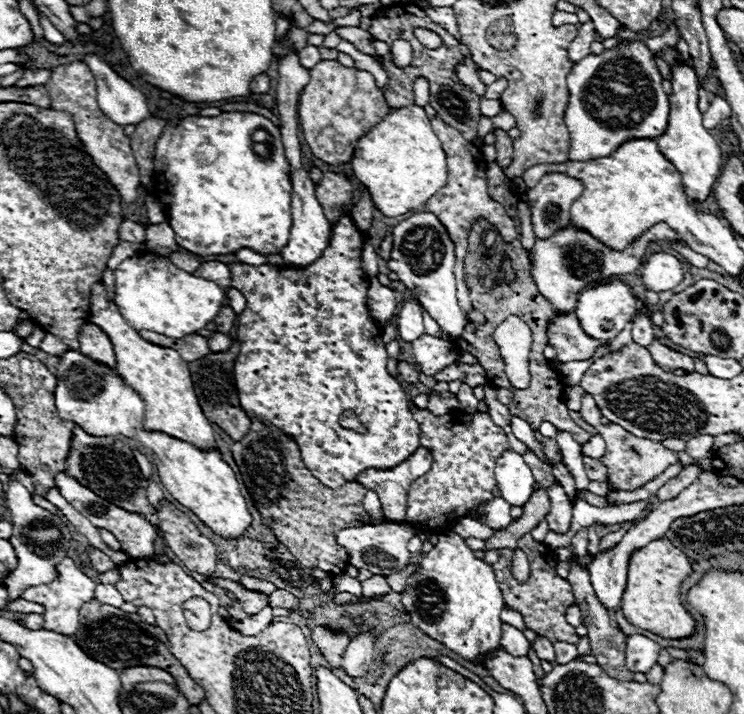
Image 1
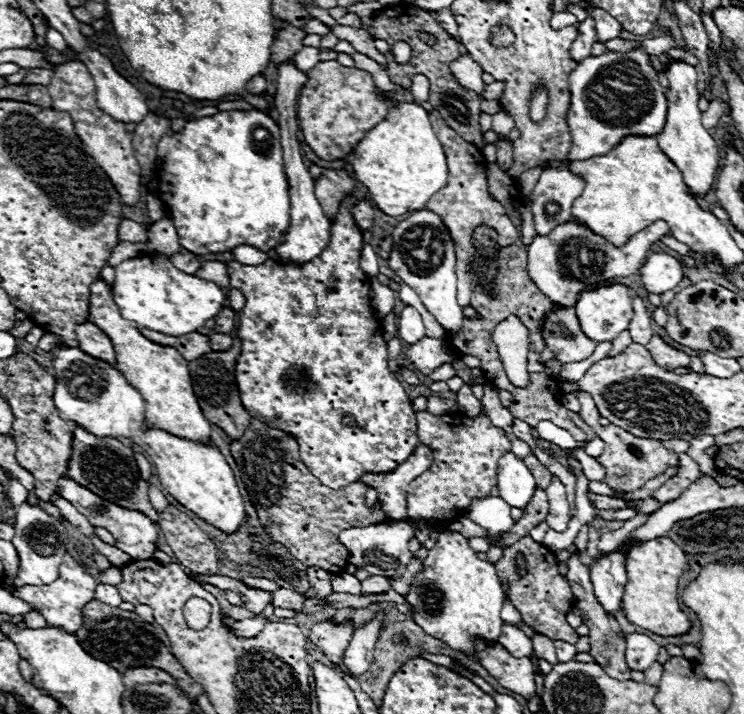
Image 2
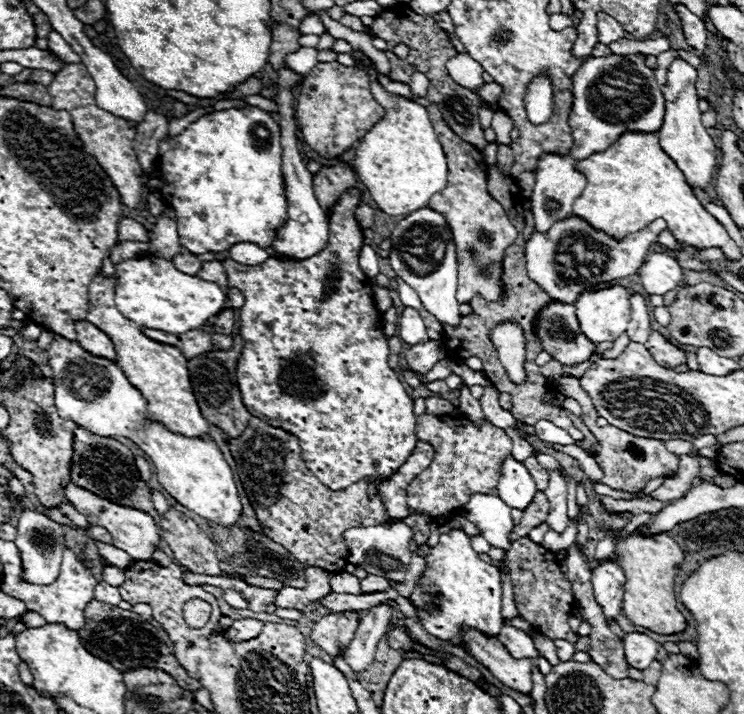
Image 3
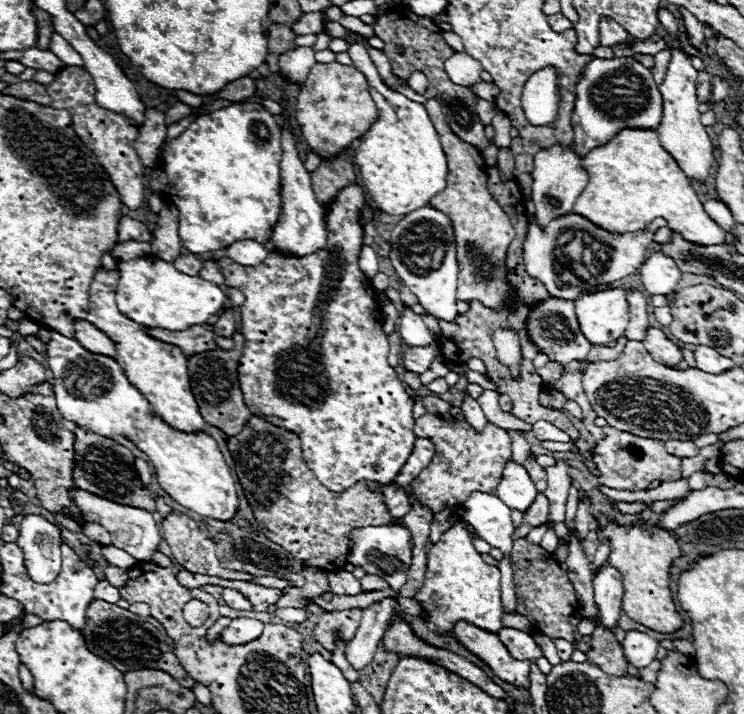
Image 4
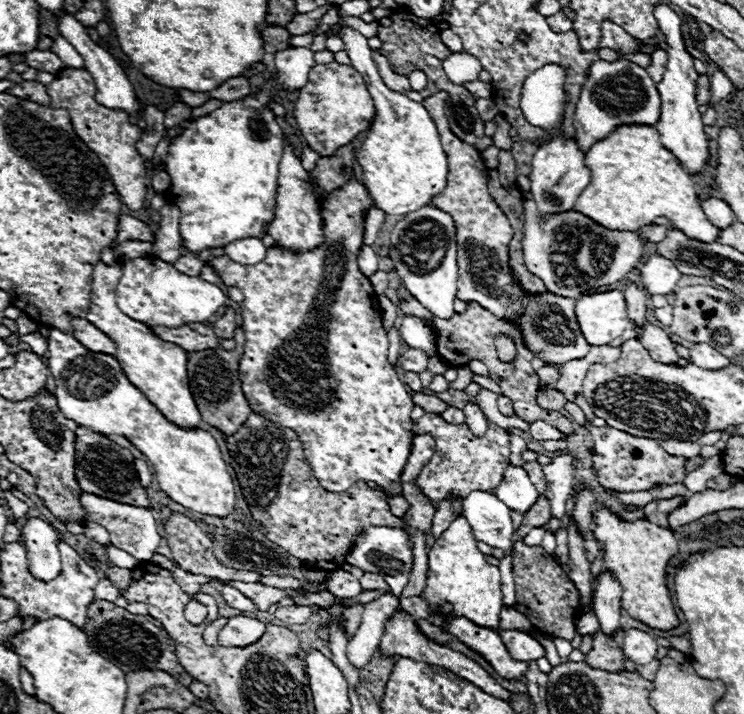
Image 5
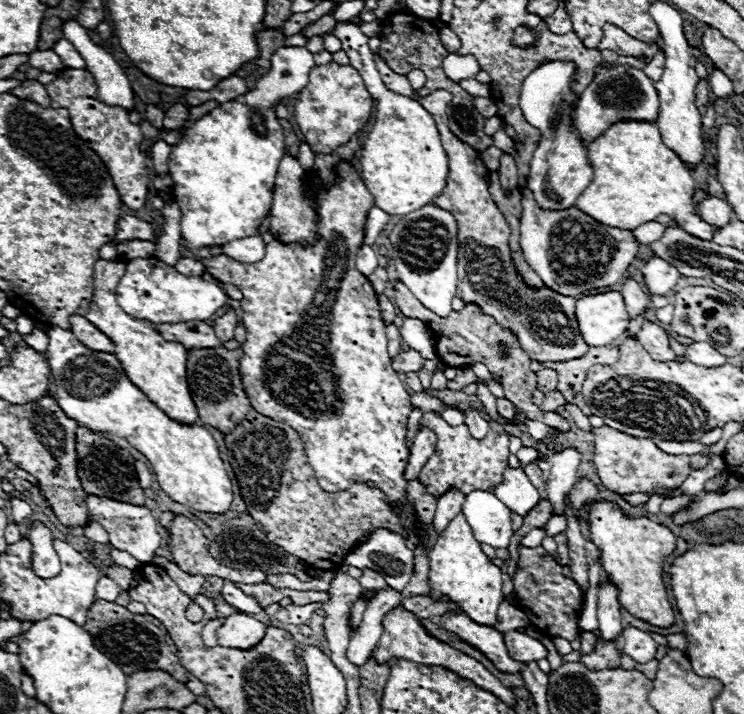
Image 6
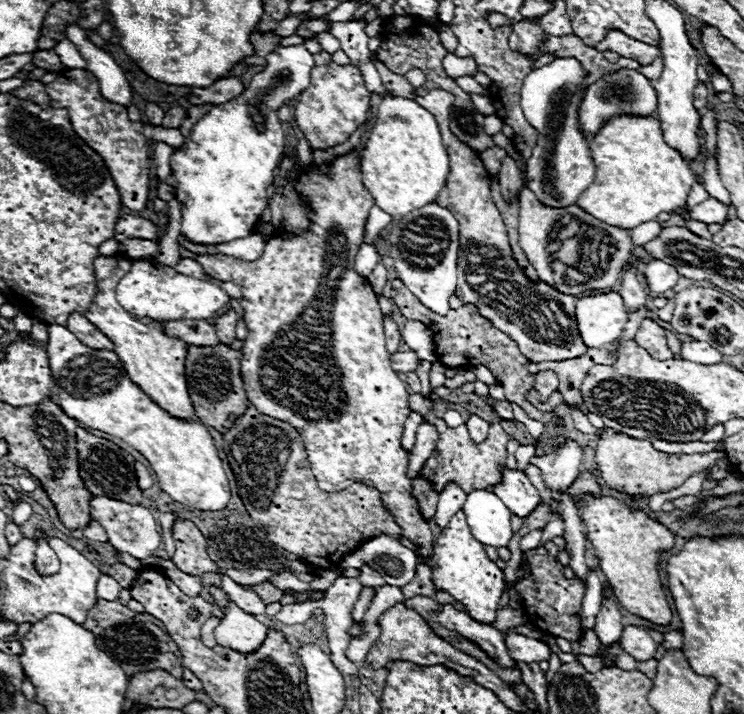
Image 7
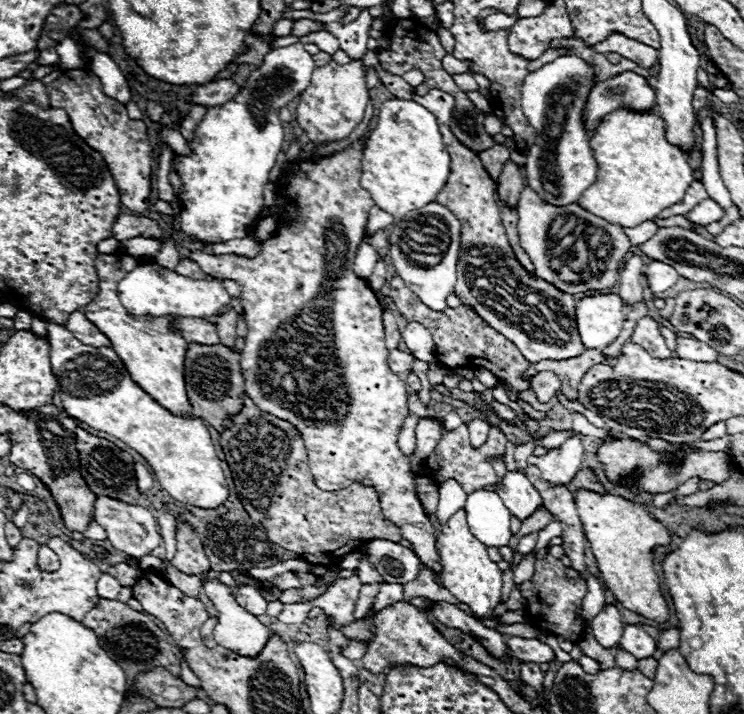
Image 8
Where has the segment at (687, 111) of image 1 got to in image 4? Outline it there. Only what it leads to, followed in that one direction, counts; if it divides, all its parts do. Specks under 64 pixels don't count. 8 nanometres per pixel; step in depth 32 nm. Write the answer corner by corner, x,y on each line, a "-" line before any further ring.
670,48
670,52
672,52
672,62
668,64
664,84
660,84
660,94
664,100
664,114
658,126
660,144
678,162
678,166
684,170
684,174
690,180
706,182
706,178
710,176
710,168
714,164
714,146
700,122
700,110
696,98
698,72
692,68
690,60
682,54
680,48

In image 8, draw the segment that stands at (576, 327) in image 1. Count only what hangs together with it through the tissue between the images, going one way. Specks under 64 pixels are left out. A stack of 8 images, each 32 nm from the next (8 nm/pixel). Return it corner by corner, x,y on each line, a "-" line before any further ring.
432,88
426,96
414,96
418,104
428,108
436,116
442,140
452,156
452,174
448,184
436,196
436,202
446,206
462,224
460,230
460,256
458,256
458,282
454,294
462,304
474,306
480,318
484,318
492,328
504,332
530,360
536,364
540,360
568,360
580,356
586,348
580,340
576,328
576,300
572,294
552,288
546,280
532,278
514,258
510,248
500,210
494,202
494,180
484,170
476,152
464,146
450,130
454,96

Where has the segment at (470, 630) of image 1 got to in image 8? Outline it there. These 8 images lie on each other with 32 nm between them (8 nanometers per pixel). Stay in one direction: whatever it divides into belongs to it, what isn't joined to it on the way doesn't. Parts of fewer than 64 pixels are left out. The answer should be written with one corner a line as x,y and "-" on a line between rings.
458,510
442,526
442,532
436,538
436,550
442,564
442,572
434,574
436,584
450,590
462,604
472,610
478,620
494,618
492,612
498,606
502,594
502,570
496,566
496,562
488,558
486,546
480,544
480,540
476,540
476,536
472,536
472,532
468,530
464,510

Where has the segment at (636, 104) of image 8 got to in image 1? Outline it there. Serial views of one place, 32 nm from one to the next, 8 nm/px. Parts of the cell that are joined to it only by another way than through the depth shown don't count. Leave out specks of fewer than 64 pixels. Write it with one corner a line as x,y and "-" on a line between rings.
624,38
618,48
608,48
602,54
588,54
584,60
576,62
568,74
568,108
564,112
564,122
570,132
570,160
586,162
594,158
610,156
626,140
634,138
658,138
666,132
670,116
670,100
662,88
662,74
656,66
656,56
648,50
646,40

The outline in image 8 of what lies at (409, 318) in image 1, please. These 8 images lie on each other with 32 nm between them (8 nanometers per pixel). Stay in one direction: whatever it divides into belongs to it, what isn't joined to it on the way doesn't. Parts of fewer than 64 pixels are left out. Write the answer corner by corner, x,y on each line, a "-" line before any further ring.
408,322
402,330
402,342
418,360
436,362
434,340
432,340
432,334
428,332
428,328
424,328
424,324

